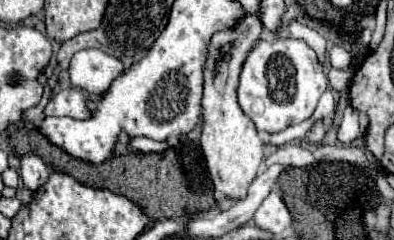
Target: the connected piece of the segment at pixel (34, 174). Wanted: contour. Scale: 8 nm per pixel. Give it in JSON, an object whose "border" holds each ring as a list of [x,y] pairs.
{"border":[[[29,154],[29,158],[21,160],[21,180],[23,186],[35,194],[49,180],[49,168],[41,158],[33,158],[33,154]]]}

